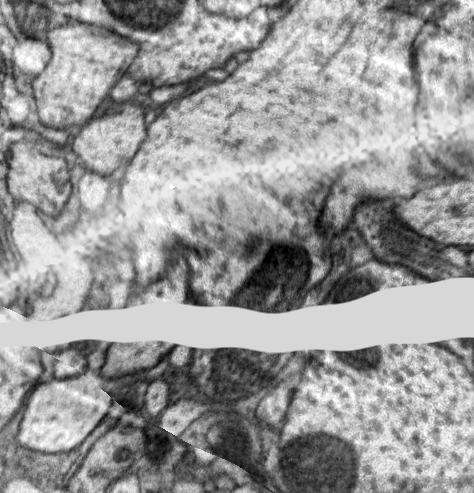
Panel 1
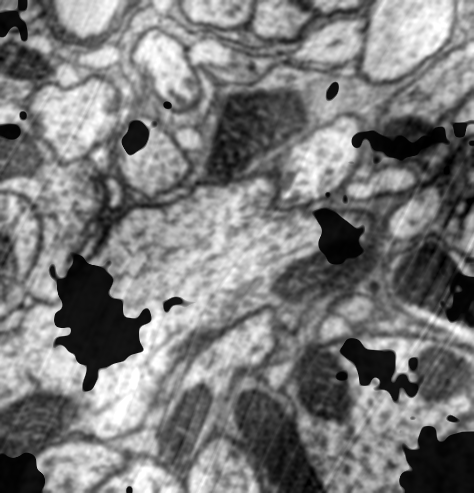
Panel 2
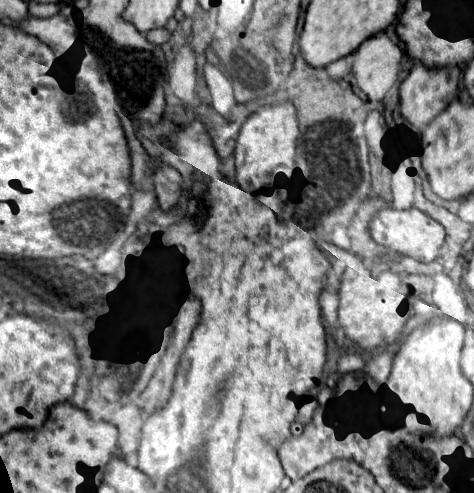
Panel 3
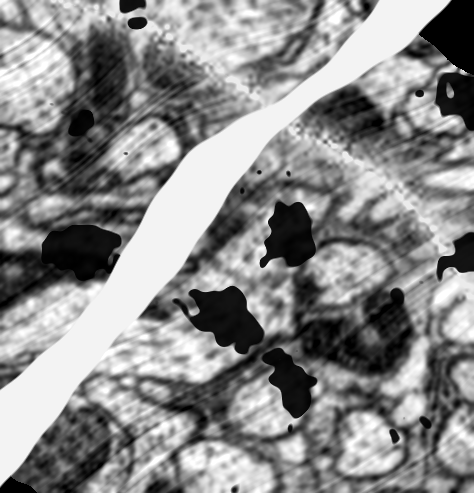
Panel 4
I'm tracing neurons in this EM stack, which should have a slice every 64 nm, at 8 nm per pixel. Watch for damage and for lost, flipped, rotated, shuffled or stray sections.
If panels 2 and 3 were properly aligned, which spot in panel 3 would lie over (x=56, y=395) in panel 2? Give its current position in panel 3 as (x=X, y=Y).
(x=200, y=487)

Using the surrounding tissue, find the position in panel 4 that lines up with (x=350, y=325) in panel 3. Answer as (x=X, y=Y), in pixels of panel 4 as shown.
(x=247, y=391)

